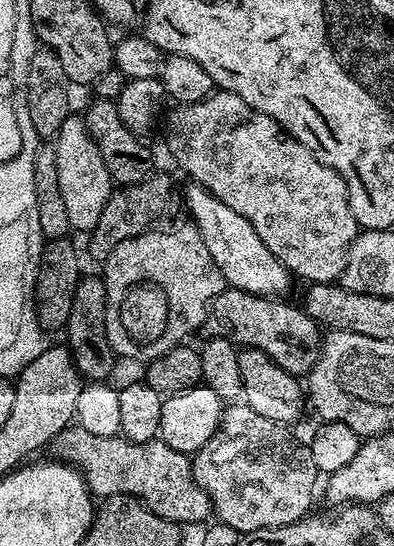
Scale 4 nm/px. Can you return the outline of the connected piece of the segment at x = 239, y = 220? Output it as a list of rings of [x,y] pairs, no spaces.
[[[186,183],[185,204],[189,207],[191,222],[199,230],[203,243],[207,245],[207,251],[219,266],[226,285],[249,292],[252,296],[268,296],[281,298],[289,288],[291,274],[267,246],[263,246],[263,238],[251,226],[243,214],[235,214],[231,206],[219,202],[215,194],[211,194],[202,184]]]

